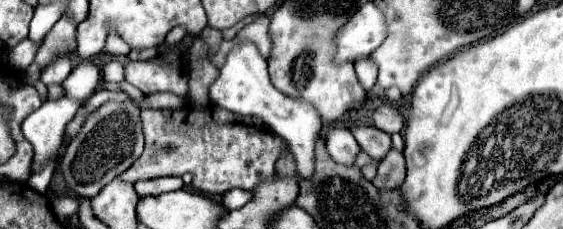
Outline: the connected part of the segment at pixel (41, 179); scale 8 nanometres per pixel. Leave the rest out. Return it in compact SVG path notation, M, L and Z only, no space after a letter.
M56 157L50 159L48 165L46 165L46 169L42 169L40 175L32 175L32 177L28 179L28 185L30 185L32 189L40 191L40 193L46 193L46 189L48 189L48 185L50 185L50 179L52 179L52 173L54 173L54 167L56 167L57 161L58 158Z

